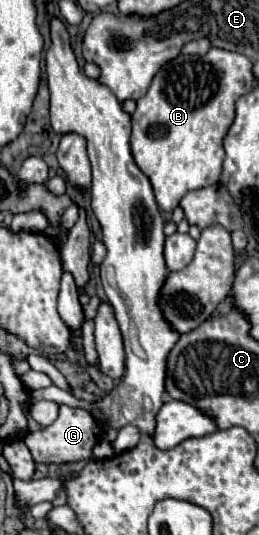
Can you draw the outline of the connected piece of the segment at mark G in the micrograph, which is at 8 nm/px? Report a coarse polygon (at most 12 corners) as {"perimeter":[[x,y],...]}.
{"perimeter":[[59,407],[55,423],[23,441],[37,463],[93,459],[103,427]]}

